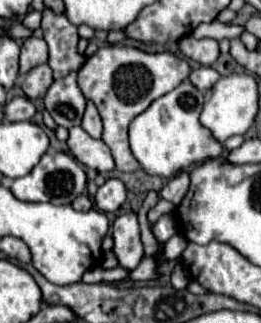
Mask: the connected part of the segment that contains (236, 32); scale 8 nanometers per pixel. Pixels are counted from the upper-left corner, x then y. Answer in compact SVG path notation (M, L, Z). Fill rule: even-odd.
M214 20L214 22L198 25L192 31L192 35L196 36L197 39L213 38L220 42L221 40L224 40L224 38L230 38L230 40L232 40L232 38L240 36L242 32L244 32L244 28L242 28L242 26L224 26L222 22Z

